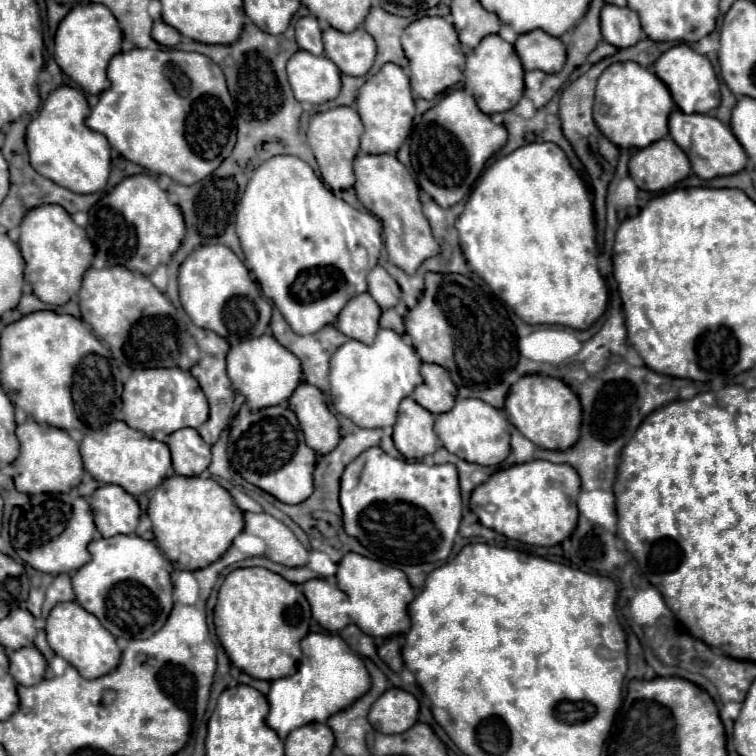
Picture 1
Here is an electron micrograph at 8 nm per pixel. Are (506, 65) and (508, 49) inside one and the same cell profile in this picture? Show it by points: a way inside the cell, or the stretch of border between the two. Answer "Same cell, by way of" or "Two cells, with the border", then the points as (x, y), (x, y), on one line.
Same cell, by way of (500, 65)

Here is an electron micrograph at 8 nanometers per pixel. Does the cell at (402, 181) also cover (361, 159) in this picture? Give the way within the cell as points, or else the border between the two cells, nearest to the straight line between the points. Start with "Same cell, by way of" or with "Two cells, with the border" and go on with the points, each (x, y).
Same cell, by way of (399, 182)

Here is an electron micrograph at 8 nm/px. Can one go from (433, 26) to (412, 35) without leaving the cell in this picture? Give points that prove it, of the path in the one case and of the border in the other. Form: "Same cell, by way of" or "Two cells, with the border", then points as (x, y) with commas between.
Same cell, by way of (423, 26)

